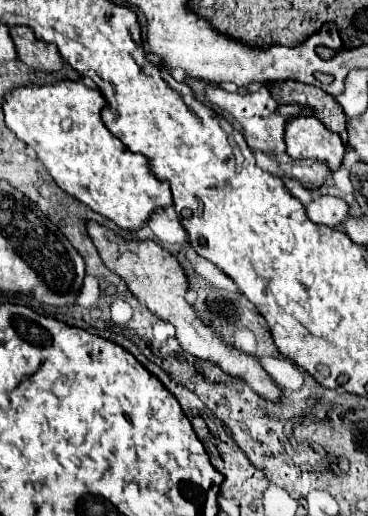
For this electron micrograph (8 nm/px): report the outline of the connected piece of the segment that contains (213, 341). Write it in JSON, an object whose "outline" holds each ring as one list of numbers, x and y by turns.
{"outline":[[88,223,88,235,94,241,104,265,120,275,128,289,134,293,134,297,144,303,156,317,170,321,176,327,176,339,180,341,182,349,192,353,198,359,212,361,220,365,226,373,232,373,234,377,242,377,258,395,262,395,268,401,278,401,280,389,272,381,272,377,262,369,262,365,256,361,256,357,242,353,230,345,224,345,224,341,212,331,212,327,204,325,202,319,196,317,192,305,186,301,188,293,188,279,176,261,166,249,162,249,158,243,146,239,146,241,124,241,120,235,114,235,110,229,98,225,98,223]]}

